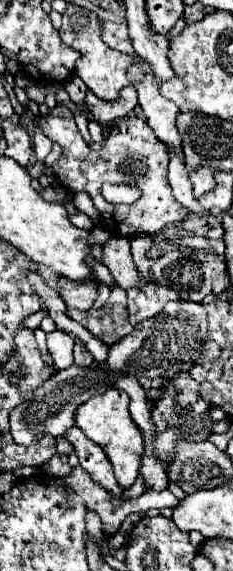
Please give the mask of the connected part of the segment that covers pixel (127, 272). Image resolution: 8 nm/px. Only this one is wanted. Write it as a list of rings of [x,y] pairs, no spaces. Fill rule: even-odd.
[[[111,236],[105,244],[103,244],[103,256],[101,256],[101,264],[105,264],[117,286],[121,288],[131,288],[131,286],[141,286],[147,280],[143,280],[137,274],[137,268],[133,264],[131,258],[131,250],[129,250],[129,238],[119,238],[119,236]]]

